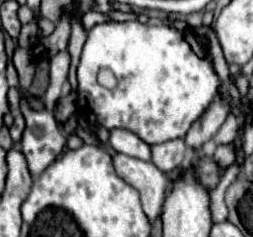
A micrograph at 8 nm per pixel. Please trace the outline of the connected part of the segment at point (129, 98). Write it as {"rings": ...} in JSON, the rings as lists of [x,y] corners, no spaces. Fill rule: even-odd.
{"rings":[[[139,20],[95,24],[89,30],[87,42],[81,52],[77,80],[79,80],[77,106],[89,122],[93,120],[93,124],[103,126],[107,130],[113,130],[113,128],[131,130],[147,144],[159,144],[159,142],[167,142],[173,138],[183,138],[189,126],[203,114],[203,110],[209,106],[219,86],[223,84],[213,70],[211,58],[203,42],[191,30],[179,32],[163,24],[161,26],[141,24]],[[99,68],[109,68],[117,76],[119,84],[115,90],[107,90],[97,84]]]}

